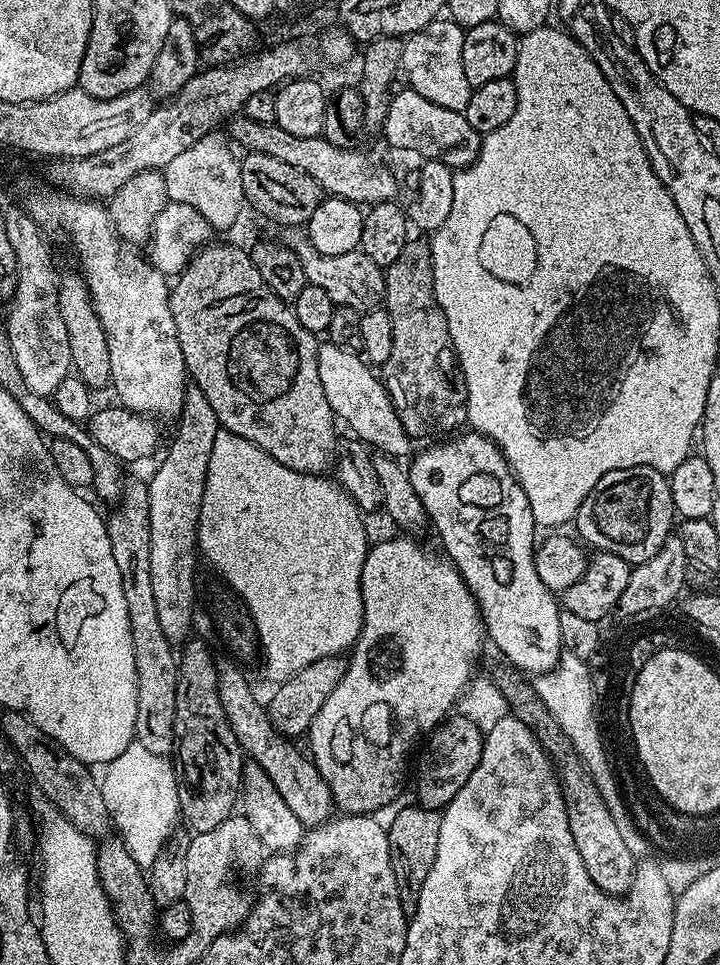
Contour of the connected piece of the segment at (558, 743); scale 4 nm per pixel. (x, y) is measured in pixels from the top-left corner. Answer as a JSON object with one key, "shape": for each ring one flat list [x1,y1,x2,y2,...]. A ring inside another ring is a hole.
{"shape":[[512,680,503,685,504,696,508,700,511,715,517,716,522,723,531,728,544,751,554,761,556,775,564,793,564,805,570,826,570,838,574,838,574,846,578,846,578,858,582,858,582,866,586,866,586,874,606,894,626,896,632,889,636,877,638,858,626,850,626,842,617,830,614,818,610,818,610,810,606,810,606,802,602,802,602,794,598,794,598,786,585,772,580,755,572,750,572,744,564,737,564,732,554,722,550,710,538,698,535,687,531,683,523,684,520,680]]}

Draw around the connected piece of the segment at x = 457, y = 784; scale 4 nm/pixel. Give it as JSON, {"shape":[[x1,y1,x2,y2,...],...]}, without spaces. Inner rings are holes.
{"shape":[[452,714,436,725,427,737,428,745,420,756,420,765,416,768,415,799,419,807,443,810,446,805,466,786,466,778,474,774,478,762,482,758,485,733,474,726,465,716]]}

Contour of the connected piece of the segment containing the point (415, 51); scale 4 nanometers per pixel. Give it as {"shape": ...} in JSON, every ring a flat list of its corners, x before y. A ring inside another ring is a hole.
{"shape":[[437,18,422,31,414,32,404,40,400,67,406,70,409,87,443,109,463,113,470,102,472,87,463,73,462,47,465,29,451,18]]}

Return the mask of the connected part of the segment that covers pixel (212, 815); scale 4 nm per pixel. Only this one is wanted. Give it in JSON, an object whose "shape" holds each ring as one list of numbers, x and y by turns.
{"shape":[[192,638,178,656,180,677,176,691,176,742,180,811,193,833,222,826,237,811,242,796,242,773,246,757,218,698,217,657,202,641]]}

